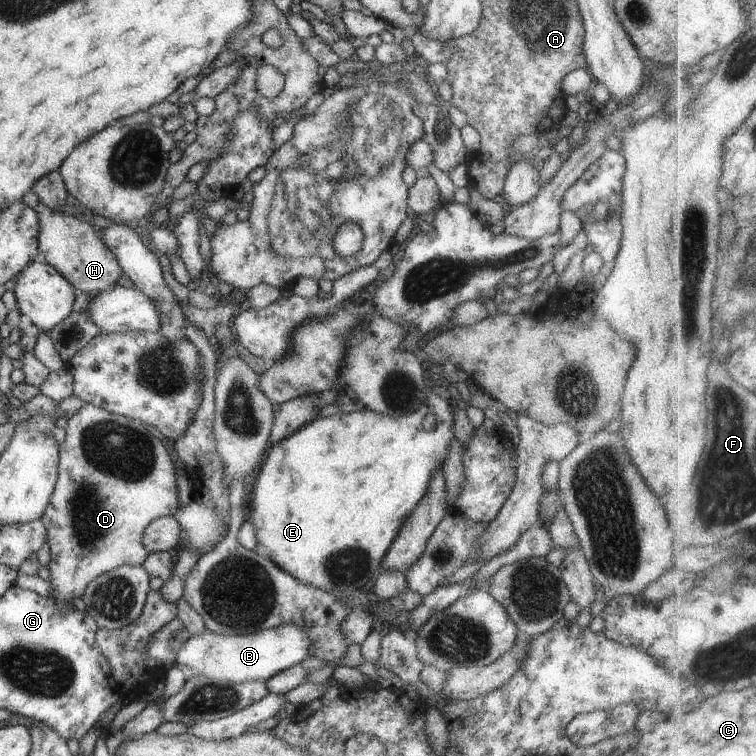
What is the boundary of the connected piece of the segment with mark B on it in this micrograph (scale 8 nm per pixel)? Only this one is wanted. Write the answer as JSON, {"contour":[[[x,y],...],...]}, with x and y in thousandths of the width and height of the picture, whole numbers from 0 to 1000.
{"contour":[[[374,825],[364,832],[347,832],[327,840],[292,840],[272,832],[259,841],[253,840],[231,865],[233,881],[251,884],[257,892],[263,892],[276,898],[291,898],[303,903],[321,903],[323,901],[353,901],[370,888],[394,880],[399,873],[411,866],[413,845],[406,836],[388,825]]]}

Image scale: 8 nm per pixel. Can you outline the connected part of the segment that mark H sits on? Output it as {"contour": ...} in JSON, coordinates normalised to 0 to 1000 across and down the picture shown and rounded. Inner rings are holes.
{"contour":[[[58,269],[44,275],[52,288],[50,325],[58,344],[70,352],[101,382],[119,386],[138,386],[153,378],[163,362],[151,335],[136,316],[132,302],[106,292],[87,278],[67,276]]]}

